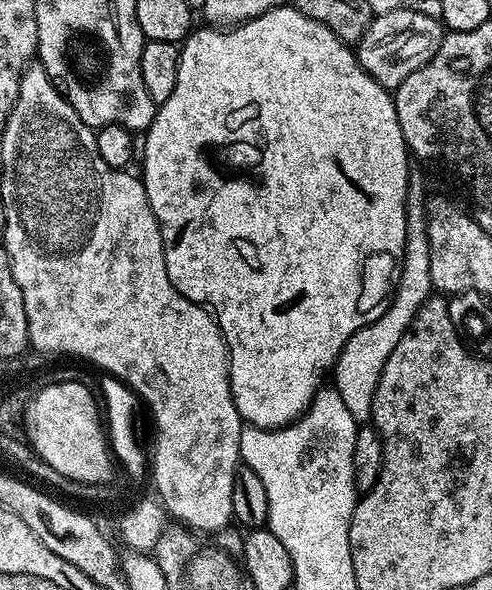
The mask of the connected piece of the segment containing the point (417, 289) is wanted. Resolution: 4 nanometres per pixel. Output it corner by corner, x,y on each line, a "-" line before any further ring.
417,169
410,170
407,193
407,239
404,245
404,258
401,261
400,279
398,279
390,307
375,323
361,328
344,344
339,359
333,368
333,387
339,391
343,403
352,417
359,423
372,418
375,387
384,363
390,358
395,346
406,333
407,327
414,321
423,303
432,296
430,248
427,244
426,223
428,221
427,192
425,193
423,175

